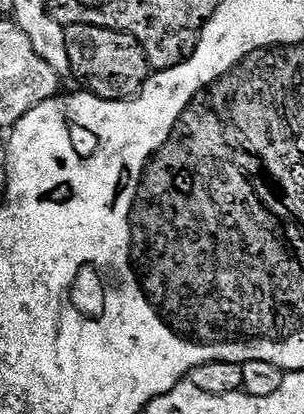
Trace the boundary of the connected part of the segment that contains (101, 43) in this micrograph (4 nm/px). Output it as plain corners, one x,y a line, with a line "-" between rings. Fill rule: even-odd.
68,24
65,29
70,72
85,91
102,100
128,100
146,85
146,79
152,75
150,60
135,36
111,28
93,28
90,24

